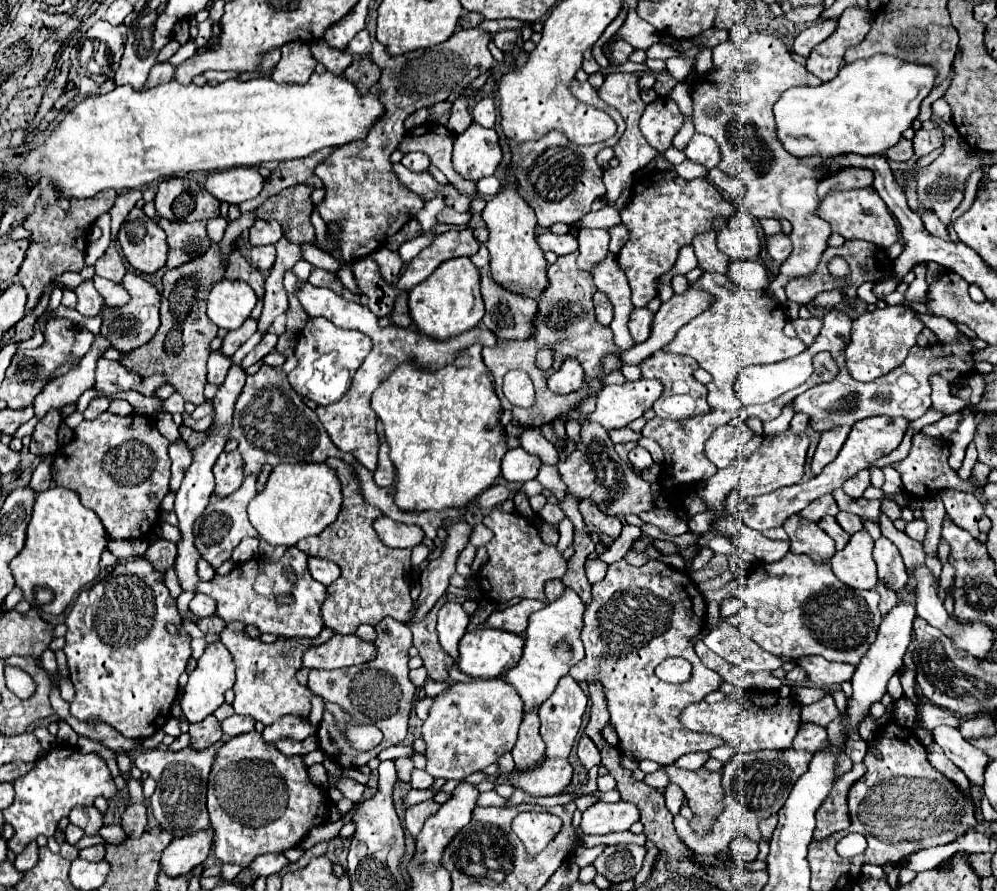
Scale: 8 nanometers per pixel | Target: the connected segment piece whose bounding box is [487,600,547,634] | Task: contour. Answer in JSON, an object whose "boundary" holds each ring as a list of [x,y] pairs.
{"boundary":[[[521,600],[519,604],[503,610],[503,612],[495,612],[489,616],[487,624],[493,628],[501,628],[501,630],[509,630],[515,634],[523,634],[527,628],[527,620],[533,612],[545,608],[547,602],[541,600]]]}

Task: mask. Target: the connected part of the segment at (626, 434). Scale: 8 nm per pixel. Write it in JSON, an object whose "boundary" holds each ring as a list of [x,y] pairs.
{"boundary":[[[621,428],[621,430],[611,430],[609,432],[609,436],[611,436],[611,440],[613,442],[637,442],[639,438],[641,438],[641,434],[639,432],[633,432],[631,428]]]}

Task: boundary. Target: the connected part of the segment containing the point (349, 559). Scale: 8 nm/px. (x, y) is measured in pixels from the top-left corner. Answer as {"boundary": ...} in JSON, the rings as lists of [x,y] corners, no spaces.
{"boundary":[[[329,458],[327,464],[337,470],[337,476],[343,486],[343,508],[339,518],[325,528],[325,532],[317,536],[309,536],[297,542],[307,556],[327,558],[339,564],[341,578],[327,586],[327,598],[321,606],[321,616],[325,628],[337,634],[353,634],[359,624],[379,624],[385,616],[409,624],[413,620],[413,600],[409,596],[411,588],[411,550],[397,550],[385,546],[373,522],[383,516],[379,508],[373,508],[365,502],[359,490],[359,480],[355,474],[353,464],[341,458]]]}

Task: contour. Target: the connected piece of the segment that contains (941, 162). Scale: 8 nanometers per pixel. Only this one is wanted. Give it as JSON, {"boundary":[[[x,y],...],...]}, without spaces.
{"boundary":[[[947,136],[947,142],[943,146],[943,152],[925,168],[917,174],[917,196],[919,202],[925,210],[935,212],[943,224],[951,222],[951,214],[953,210],[961,204],[963,200],[963,190],[965,190],[965,180],[967,176],[975,170],[981,168],[981,162],[977,160],[975,154],[965,154],[965,150],[961,146],[957,146],[957,138]]]}

